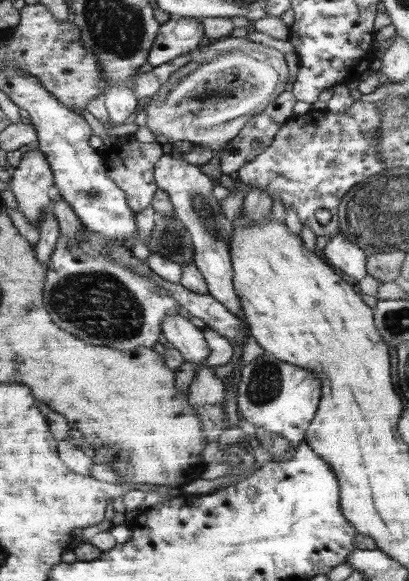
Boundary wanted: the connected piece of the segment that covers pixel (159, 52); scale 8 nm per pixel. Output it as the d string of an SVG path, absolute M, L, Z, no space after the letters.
M173 17L162 24L161 33L149 52L147 62L153 67L159 67L179 56L198 53L204 37L201 20Z

